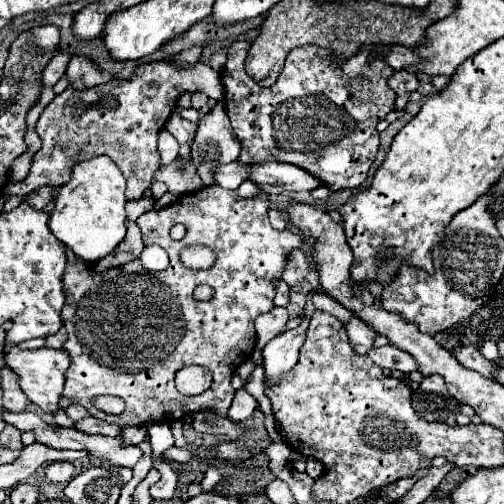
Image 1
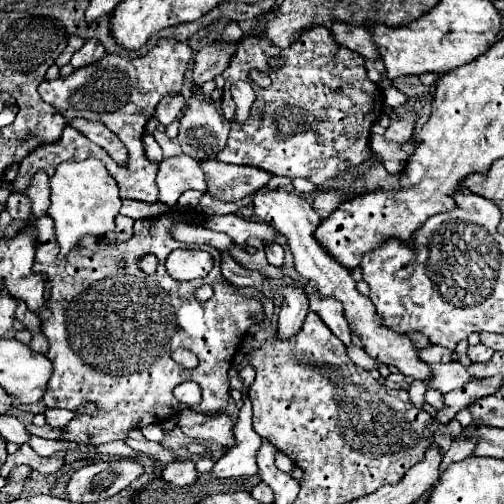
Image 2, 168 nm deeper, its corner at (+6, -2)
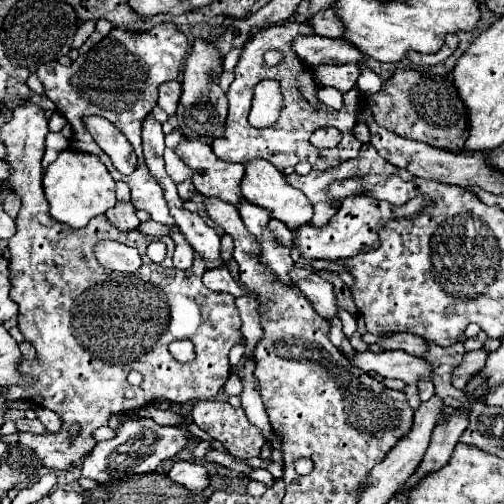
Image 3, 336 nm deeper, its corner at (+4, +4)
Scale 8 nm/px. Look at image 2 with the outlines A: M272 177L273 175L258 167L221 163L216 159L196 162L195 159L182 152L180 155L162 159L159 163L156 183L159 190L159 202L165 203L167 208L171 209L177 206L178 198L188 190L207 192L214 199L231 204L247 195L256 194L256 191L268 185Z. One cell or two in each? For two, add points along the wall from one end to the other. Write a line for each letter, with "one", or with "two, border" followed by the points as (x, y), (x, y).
A: two, border (199, 162), (199, 167), (206, 179), (207, 191)

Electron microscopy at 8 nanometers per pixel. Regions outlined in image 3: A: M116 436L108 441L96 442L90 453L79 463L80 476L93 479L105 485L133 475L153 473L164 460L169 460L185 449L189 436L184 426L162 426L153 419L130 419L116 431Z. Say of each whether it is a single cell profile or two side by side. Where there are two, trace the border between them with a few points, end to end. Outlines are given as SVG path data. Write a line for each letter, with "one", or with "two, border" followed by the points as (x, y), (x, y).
A: one

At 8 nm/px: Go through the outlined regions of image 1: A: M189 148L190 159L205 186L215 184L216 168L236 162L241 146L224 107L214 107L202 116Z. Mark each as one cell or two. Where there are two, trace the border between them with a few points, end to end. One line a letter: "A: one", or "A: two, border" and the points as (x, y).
A: one

